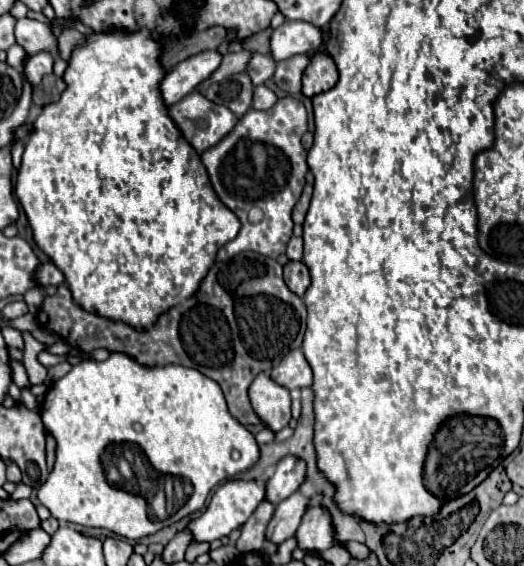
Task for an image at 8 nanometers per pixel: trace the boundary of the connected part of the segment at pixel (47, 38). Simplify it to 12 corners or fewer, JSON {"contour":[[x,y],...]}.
{"contour":[[28,17],[16,23],[16,43],[28,55],[58,55],[58,37],[46,23]]}

